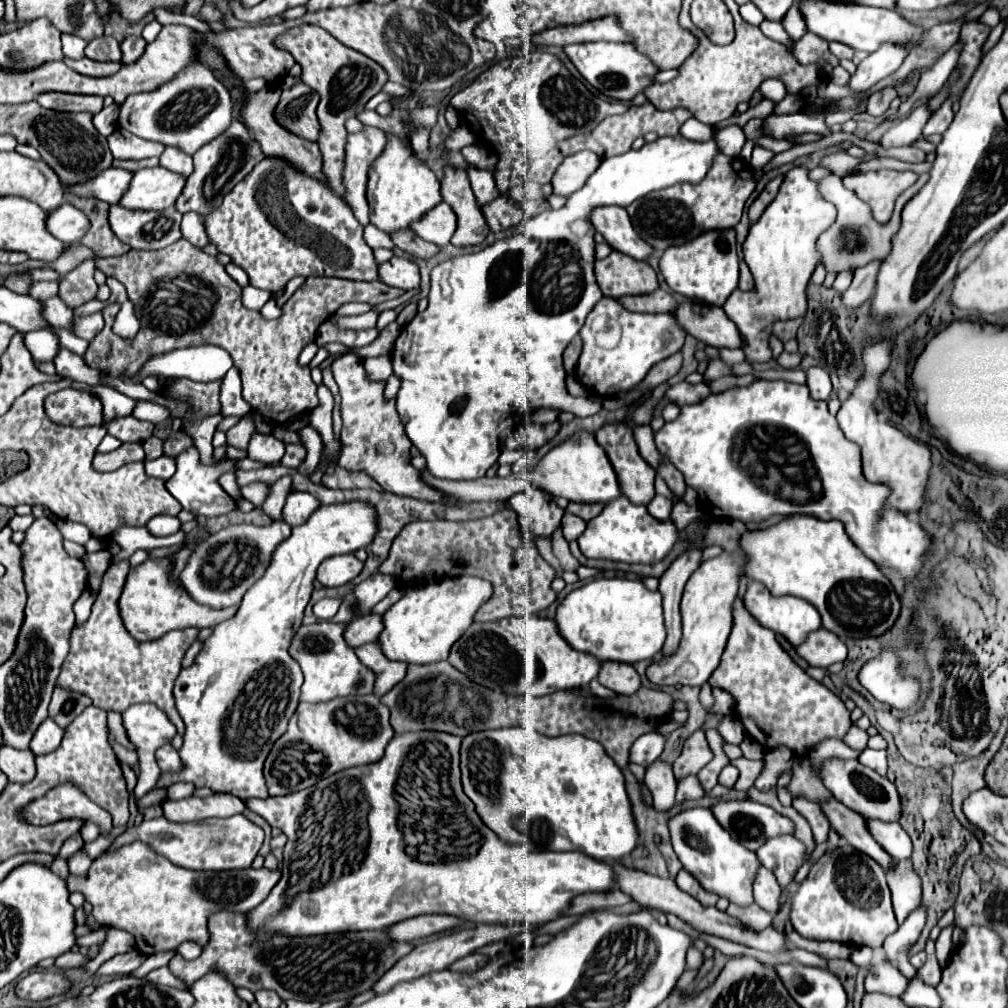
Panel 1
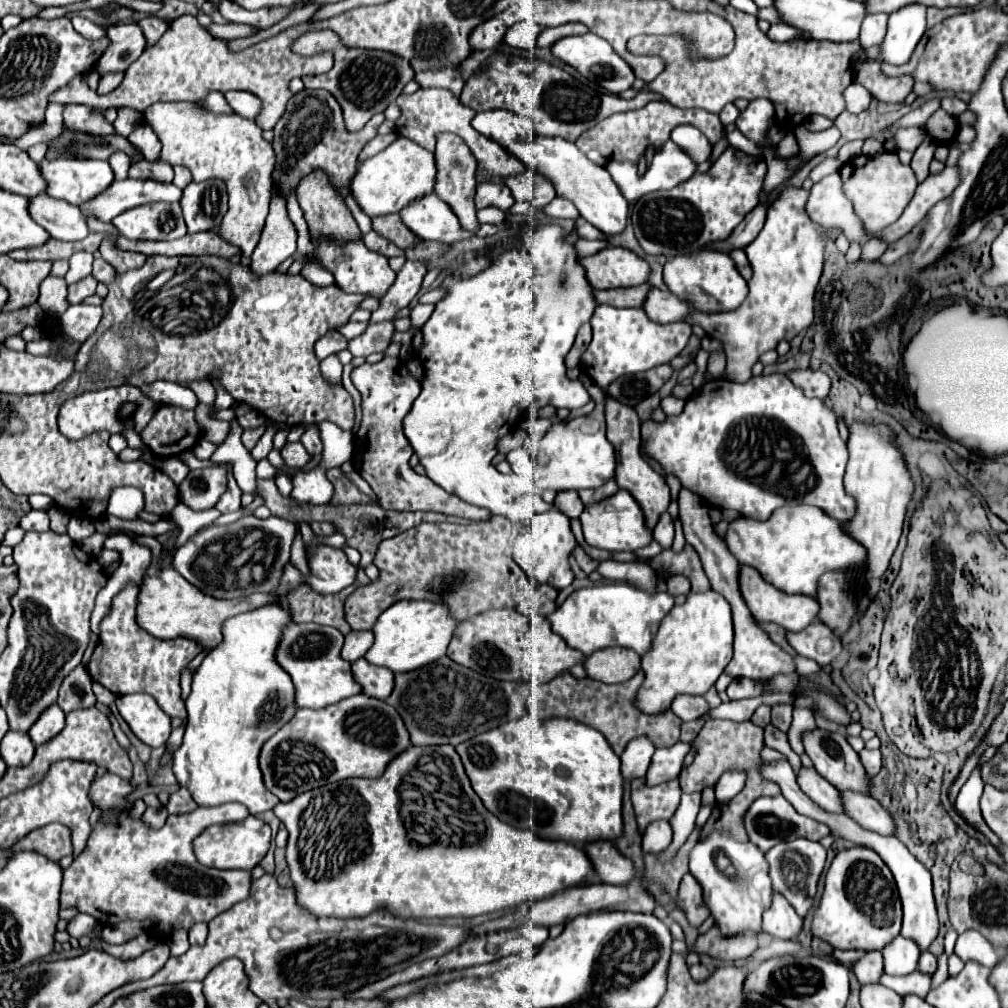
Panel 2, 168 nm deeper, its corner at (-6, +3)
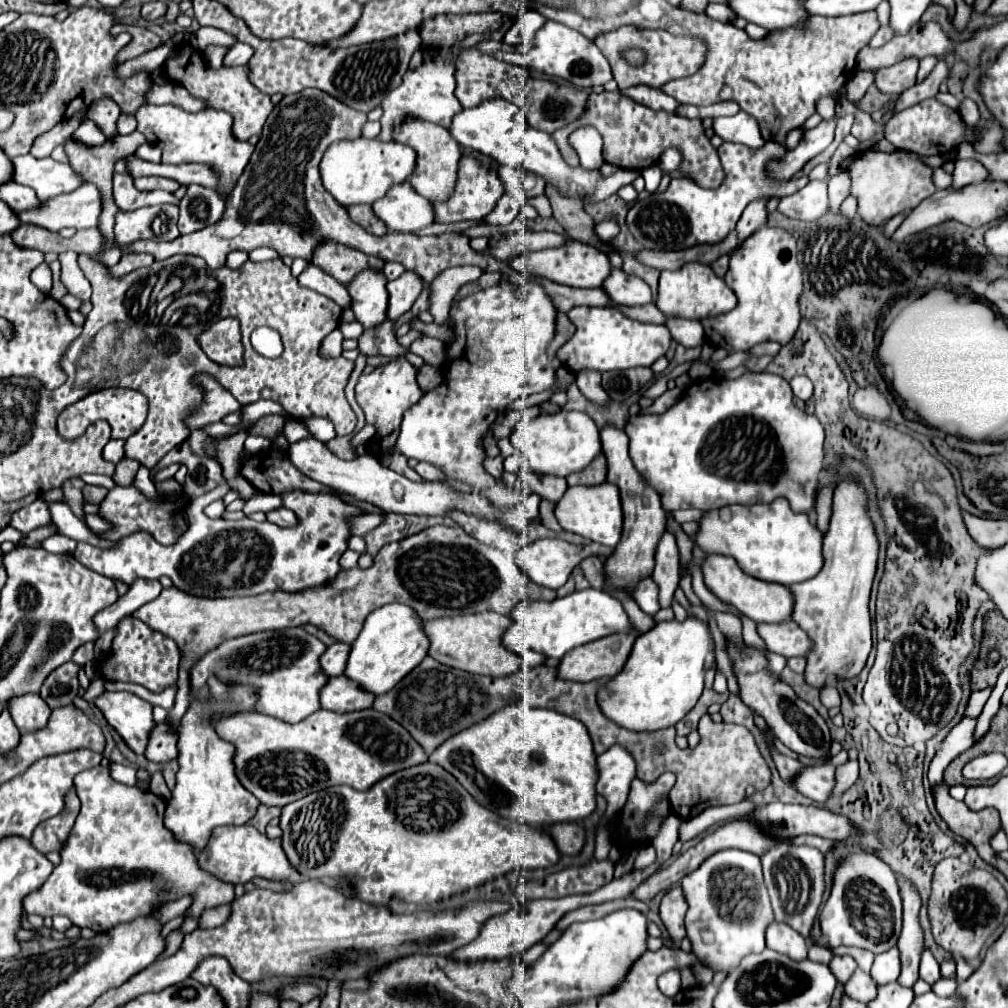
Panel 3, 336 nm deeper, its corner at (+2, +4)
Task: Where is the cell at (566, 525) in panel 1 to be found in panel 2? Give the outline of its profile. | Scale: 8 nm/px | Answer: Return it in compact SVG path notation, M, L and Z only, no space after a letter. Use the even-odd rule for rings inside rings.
M567 491L567 493L557 493L555 503L553 503L561 513L565 513L567 517L579 517L581 511L585 509L585 505L581 503L579 495L575 491Z

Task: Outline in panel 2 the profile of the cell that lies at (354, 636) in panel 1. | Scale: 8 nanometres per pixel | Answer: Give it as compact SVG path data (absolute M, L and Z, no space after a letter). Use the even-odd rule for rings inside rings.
M351 631L345 637L341 657L349 663L355 663L359 657L363 657L367 653L367 649L371 645L373 645L373 633L371 631Z

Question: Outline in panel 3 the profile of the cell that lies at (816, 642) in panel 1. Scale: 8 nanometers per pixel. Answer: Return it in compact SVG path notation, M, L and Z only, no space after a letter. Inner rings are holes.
M793 620L783 624L757 624L759 636L765 640L771 652L791 656L807 656L813 648L813 640Z

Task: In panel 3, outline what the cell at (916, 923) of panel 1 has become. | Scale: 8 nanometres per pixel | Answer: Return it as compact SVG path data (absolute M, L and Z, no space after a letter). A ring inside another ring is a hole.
M891 948L891 950L875 956L871 976L877 984L895 982L899 978L899 972L901 972L901 958L899 958L897 948Z

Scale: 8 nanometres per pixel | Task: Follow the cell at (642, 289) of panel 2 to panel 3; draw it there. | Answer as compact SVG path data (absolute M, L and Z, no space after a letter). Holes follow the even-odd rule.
M543 280L543 286L547 288L547 294L551 296L551 300L555 300L555 306L563 312L569 312L571 308L577 308L577 306L603 308L611 302L603 288L593 288L593 290L573 288L573 286L557 284L557 282L551 282L551 280Z

